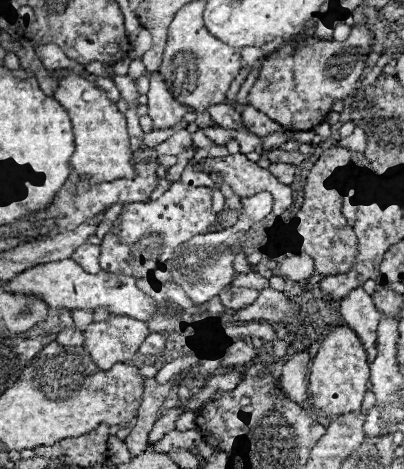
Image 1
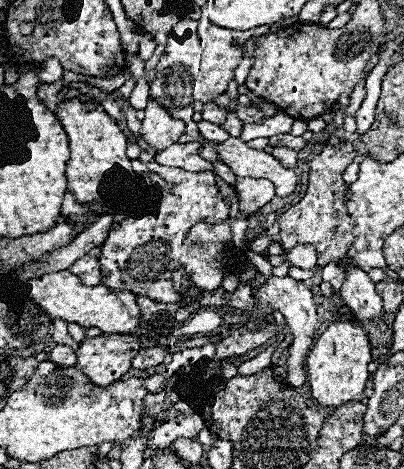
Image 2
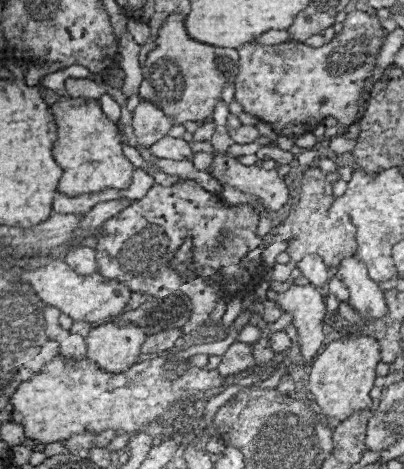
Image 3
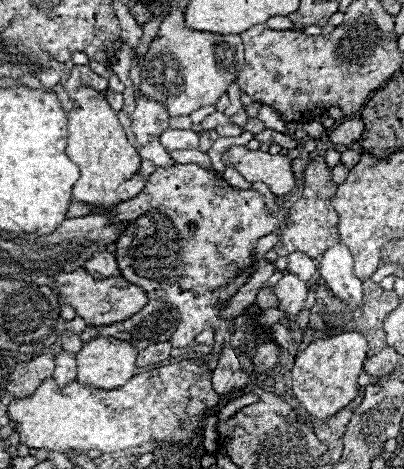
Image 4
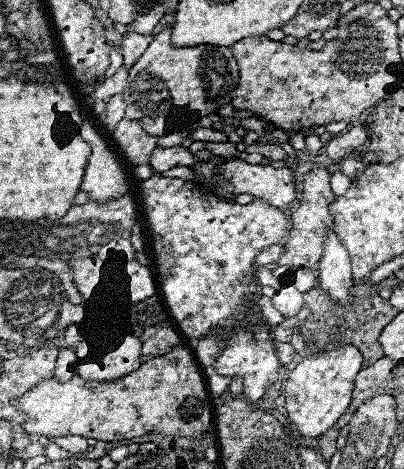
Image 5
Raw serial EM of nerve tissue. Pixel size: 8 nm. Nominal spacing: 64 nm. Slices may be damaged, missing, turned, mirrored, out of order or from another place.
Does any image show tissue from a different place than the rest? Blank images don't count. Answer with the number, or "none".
none

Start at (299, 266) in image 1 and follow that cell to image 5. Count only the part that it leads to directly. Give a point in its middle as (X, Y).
(305, 280)

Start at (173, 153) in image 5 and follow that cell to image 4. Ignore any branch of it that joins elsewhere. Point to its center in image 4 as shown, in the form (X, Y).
(179, 139)

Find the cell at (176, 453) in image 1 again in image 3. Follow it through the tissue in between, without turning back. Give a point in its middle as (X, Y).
(198, 461)

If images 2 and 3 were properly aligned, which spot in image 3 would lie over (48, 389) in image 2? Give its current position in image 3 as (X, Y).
(60, 372)

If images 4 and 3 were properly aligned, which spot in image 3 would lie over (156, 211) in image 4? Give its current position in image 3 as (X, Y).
(152, 223)

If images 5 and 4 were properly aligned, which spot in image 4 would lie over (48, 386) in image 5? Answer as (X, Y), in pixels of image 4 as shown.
(46, 397)

